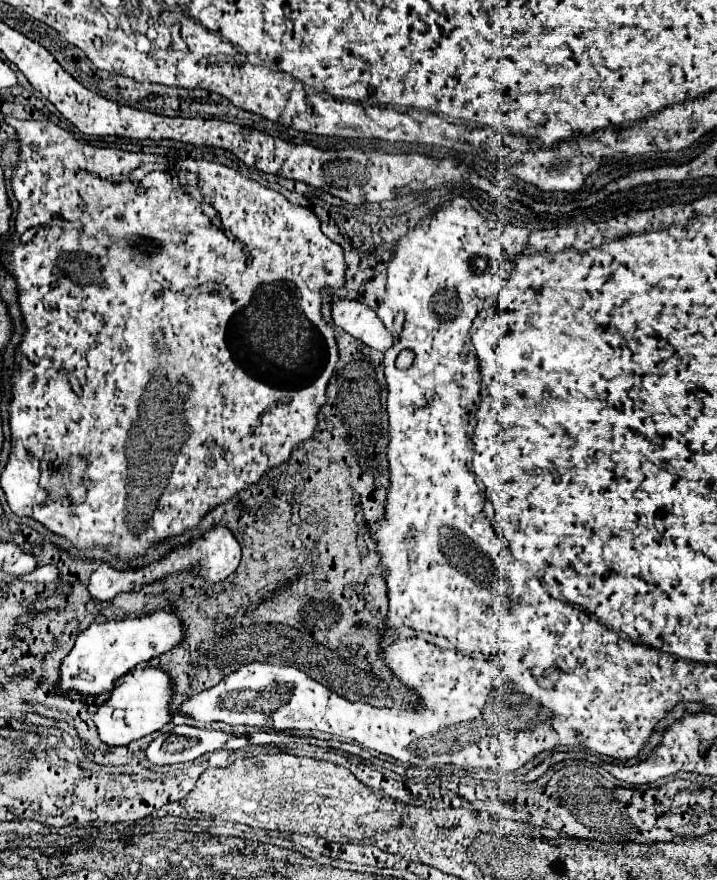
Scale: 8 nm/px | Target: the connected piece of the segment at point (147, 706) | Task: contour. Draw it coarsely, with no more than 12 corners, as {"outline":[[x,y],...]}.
{"outline":[[135,667],[93,715],[103,743],[163,729],[175,683]]}

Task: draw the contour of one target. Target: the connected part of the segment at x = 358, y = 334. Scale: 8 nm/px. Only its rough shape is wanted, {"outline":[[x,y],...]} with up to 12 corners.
{"outline":[[331,295],[337,327],[385,353],[395,343],[377,313]]}

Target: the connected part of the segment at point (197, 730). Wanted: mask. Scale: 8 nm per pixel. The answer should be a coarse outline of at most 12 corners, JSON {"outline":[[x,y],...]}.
{"outline":[[173,725],[151,741],[155,765],[195,761],[203,753],[235,749],[235,735]]}

